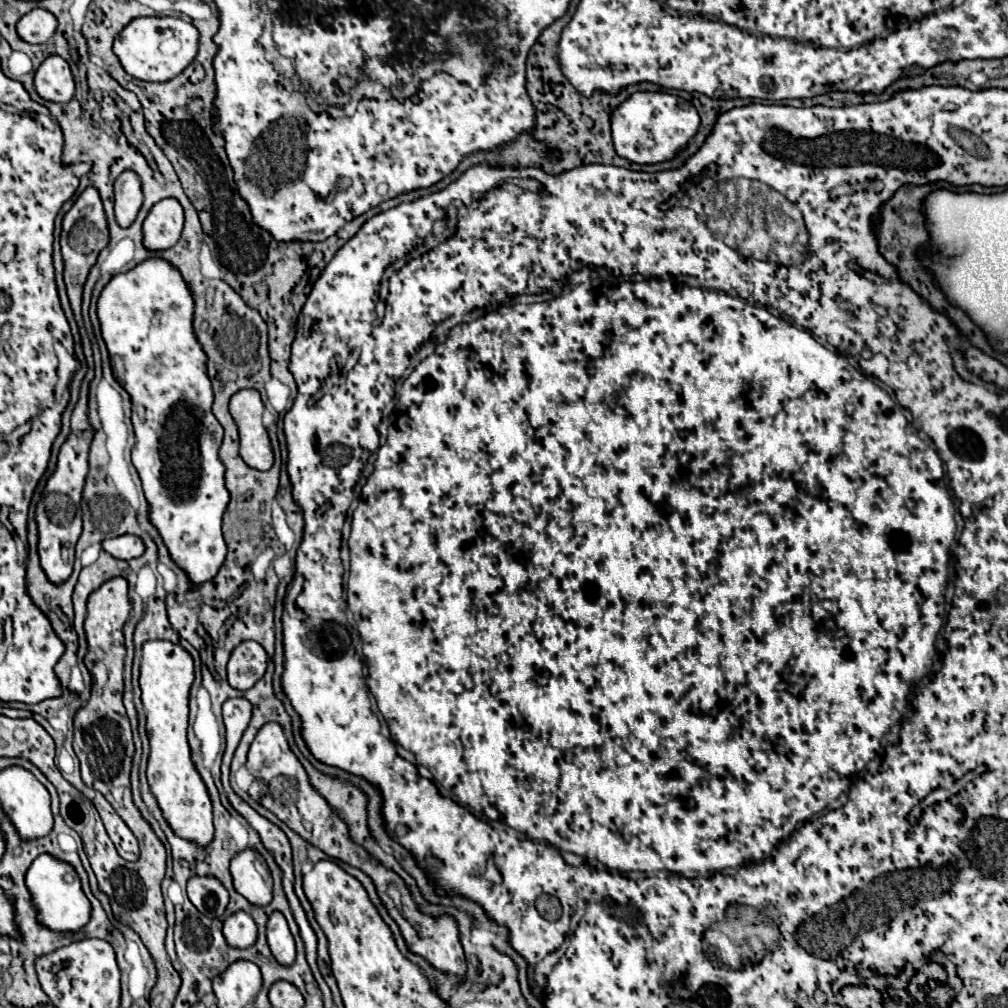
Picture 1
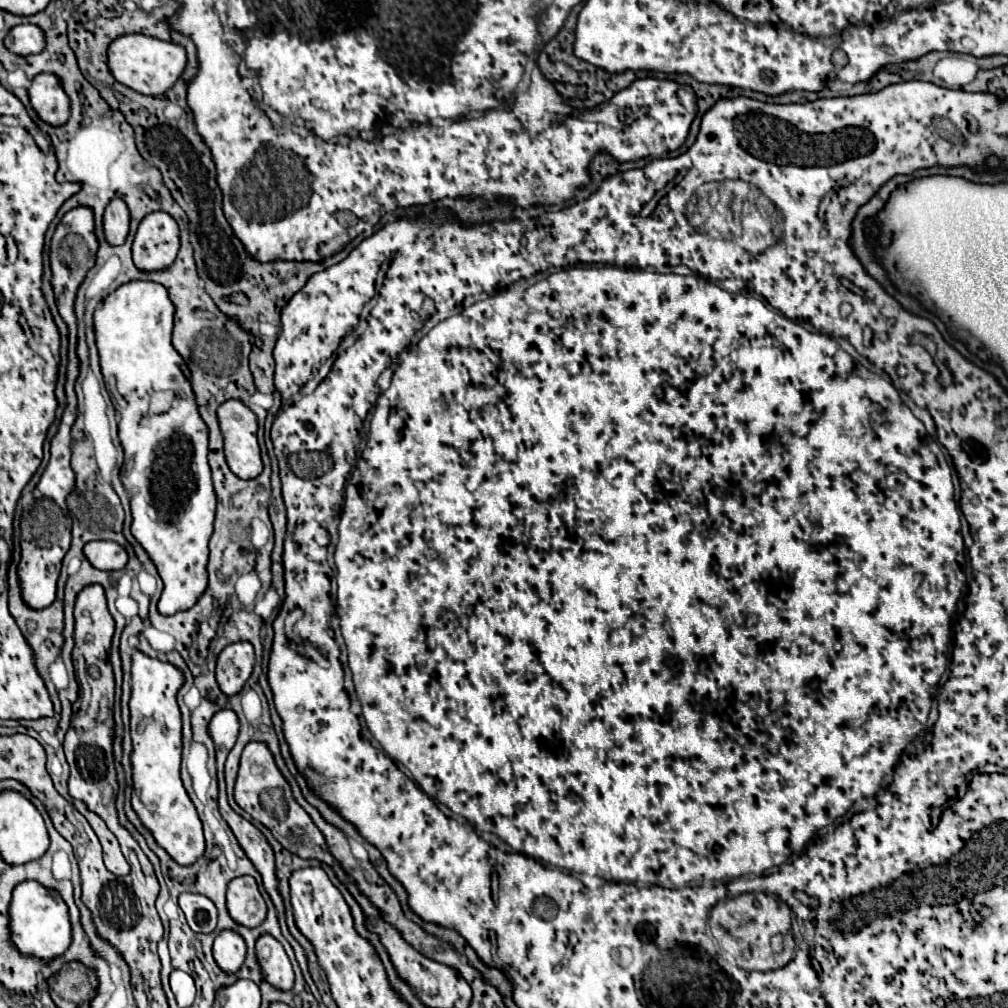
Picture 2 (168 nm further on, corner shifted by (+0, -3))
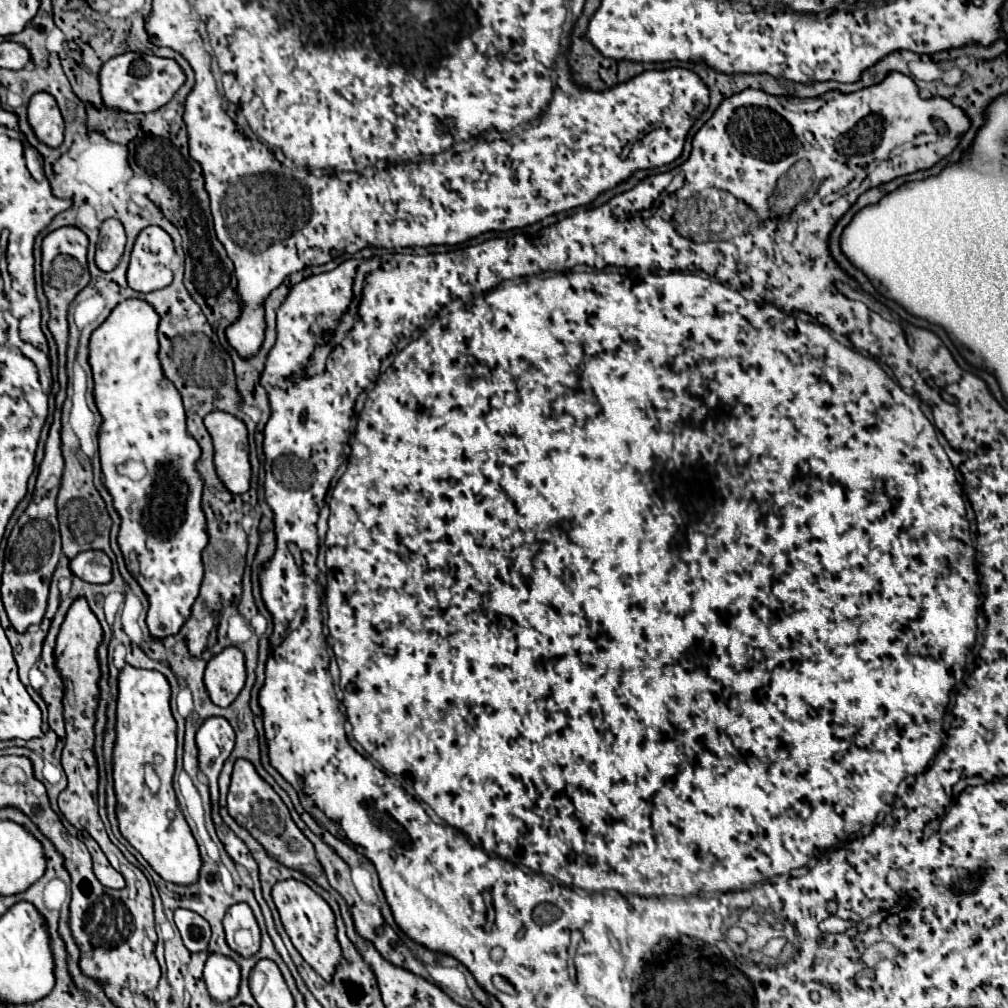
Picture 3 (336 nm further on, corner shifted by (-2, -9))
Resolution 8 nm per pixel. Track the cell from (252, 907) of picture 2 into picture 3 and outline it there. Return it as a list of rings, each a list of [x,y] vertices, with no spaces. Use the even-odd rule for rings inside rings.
[[[234,904],[224,916],[226,944],[244,958],[260,950],[260,930],[248,904]]]

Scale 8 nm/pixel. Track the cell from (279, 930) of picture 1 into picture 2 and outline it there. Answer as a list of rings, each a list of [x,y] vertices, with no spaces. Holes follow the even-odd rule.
[[[262,934],[256,940],[256,956],[266,974],[266,980],[282,990],[290,990],[294,986],[294,972],[288,960],[284,946],[272,938],[270,934]]]

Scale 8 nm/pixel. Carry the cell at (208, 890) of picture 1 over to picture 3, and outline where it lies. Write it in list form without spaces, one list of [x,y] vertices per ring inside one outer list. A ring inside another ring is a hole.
[[[178,908],[174,912],[174,924],[180,930],[182,936],[182,944],[190,950],[190,952],[204,952],[208,950],[208,942],[210,942],[210,926],[208,922],[198,916],[192,910],[184,910]]]

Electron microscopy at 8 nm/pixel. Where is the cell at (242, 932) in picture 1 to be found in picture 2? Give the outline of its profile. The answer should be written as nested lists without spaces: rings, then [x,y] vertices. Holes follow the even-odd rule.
[[[224,930],[214,940],[214,960],[224,972],[236,972],[246,958],[246,942],[234,930]]]

